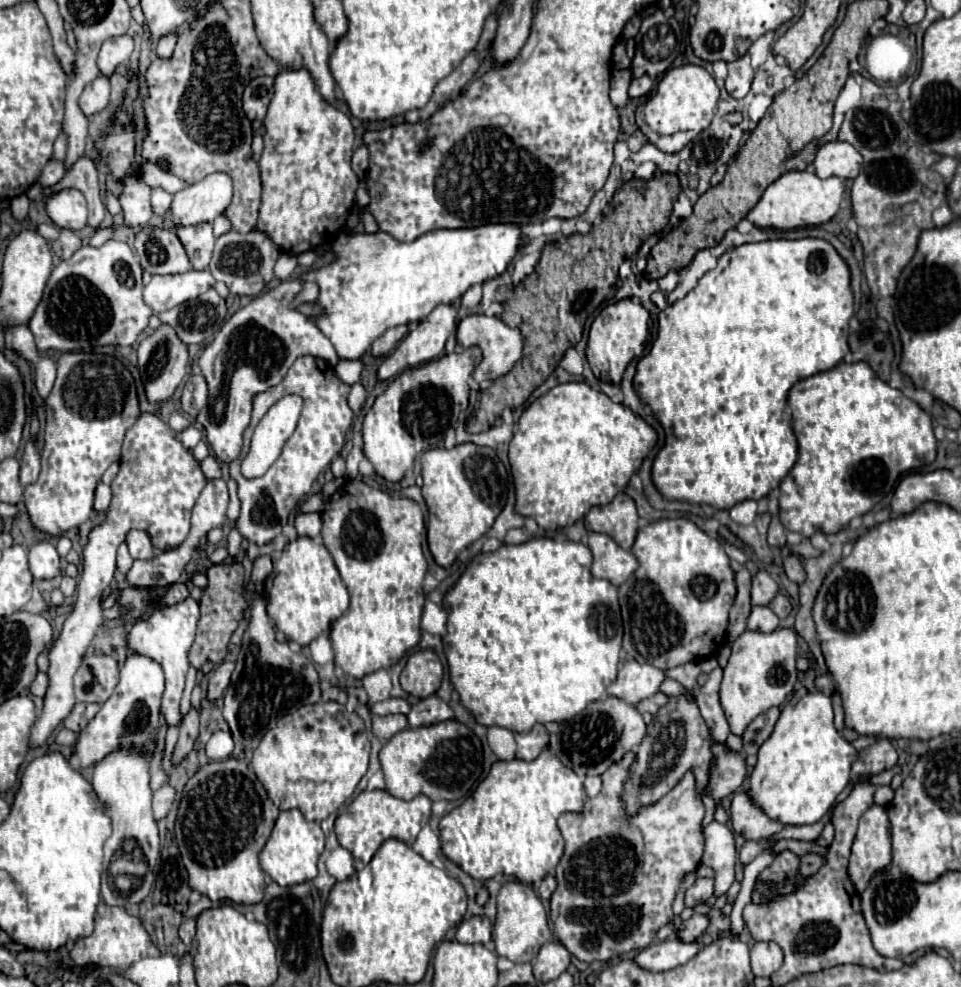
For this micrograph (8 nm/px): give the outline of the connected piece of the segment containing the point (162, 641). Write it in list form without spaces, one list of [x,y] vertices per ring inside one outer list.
[[[193,598],[183,600],[181,604],[167,606],[157,610],[149,620],[139,620],[129,632],[129,646],[147,658],[153,658],[161,664],[165,672],[165,720],[169,726],[179,726],[183,716],[179,710],[179,702],[185,690],[185,676],[189,670],[187,652],[195,638],[195,628],[199,622],[199,604]]]

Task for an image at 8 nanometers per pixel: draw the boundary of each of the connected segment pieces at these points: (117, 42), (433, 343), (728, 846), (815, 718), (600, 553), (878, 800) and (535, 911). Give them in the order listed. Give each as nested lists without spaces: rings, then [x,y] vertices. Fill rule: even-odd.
[[[129,34],[115,36],[115,38],[105,40],[105,44],[101,46],[99,58],[97,58],[99,70],[105,76],[111,76],[113,74],[113,68],[117,64],[125,64],[129,60],[131,52],[133,52],[133,38]]]
[[[439,304],[425,320],[421,320],[421,322],[417,324],[417,330],[411,330],[411,332],[401,340],[401,344],[383,360],[383,364],[381,364],[379,372],[377,372],[377,380],[387,380],[387,378],[391,378],[391,376],[401,374],[401,372],[407,370],[407,368],[425,364],[425,362],[429,362],[429,360],[441,356],[449,334],[455,330],[455,320],[457,320],[457,308],[455,308],[453,304]]]
[[[711,822],[705,826],[705,854],[703,864],[713,868],[713,880],[715,880],[715,892],[711,896],[711,902],[715,902],[719,896],[725,896],[731,884],[735,882],[735,840],[731,830],[726,824]]]
[[[805,690],[801,696],[793,694],[781,710],[773,734],[761,744],[747,792],[753,796],[753,804],[781,824],[815,824],[847,786],[855,760],[857,750],[833,726],[831,698]]]
[[[591,532],[587,546],[593,552],[591,574],[595,578],[605,578],[619,586],[637,570],[637,558],[629,550],[617,546],[611,536]]]
[[[879,786],[877,788],[877,792],[873,794],[875,798],[875,804],[881,804],[881,806],[885,806],[885,804],[889,804],[891,800],[893,800],[893,790],[889,788],[889,786]]]
[[[515,880],[505,882],[497,896],[497,920],[493,926],[493,942],[497,954],[509,958],[511,962],[531,962],[537,956],[539,948],[549,940],[551,930],[547,924],[547,914],[535,890]]]

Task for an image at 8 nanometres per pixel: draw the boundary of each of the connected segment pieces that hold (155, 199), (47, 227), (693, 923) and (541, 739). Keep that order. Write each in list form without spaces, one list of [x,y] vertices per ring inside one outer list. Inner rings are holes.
[[[155,188],[151,194],[151,204],[153,204],[153,212],[156,215],[164,215],[169,210],[169,204],[173,200],[173,194],[165,192],[163,188]]]
[[[39,224],[39,226],[37,226],[37,232],[39,232],[45,240],[53,242],[53,240],[59,238],[59,232],[61,232],[61,230],[59,230],[55,224]]]
[[[693,914],[689,920],[683,920],[677,926],[677,936],[681,936],[681,940],[697,940],[707,928],[707,924],[709,918],[705,914]]]
[[[535,724],[527,734],[515,734],[517,742],[517,758],[521,760],[535,760],[549,744],[549,732],[543,724]]]

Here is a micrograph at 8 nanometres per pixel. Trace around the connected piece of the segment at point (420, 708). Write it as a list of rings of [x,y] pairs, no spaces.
[[[435,694],[429,696],[429,698],[423,698],[421,702],[417,702],[411,708],[411,714],[407,716],[411,728],[419,728],[419,726],[427,726],[427,724],[437,724],[437,722],[453,720],[453,718],[455,718],[455,714],[449,708],[449,704],[443,702]]]

